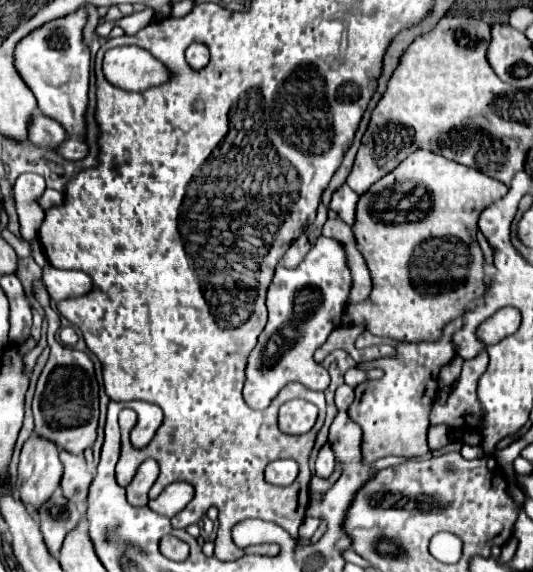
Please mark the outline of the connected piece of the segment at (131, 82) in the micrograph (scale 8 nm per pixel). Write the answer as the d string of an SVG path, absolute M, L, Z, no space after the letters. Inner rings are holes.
M136 46L115 47L104 56L104 76L118 88L142 92L150 86L164 84L168 72L152 54Z

